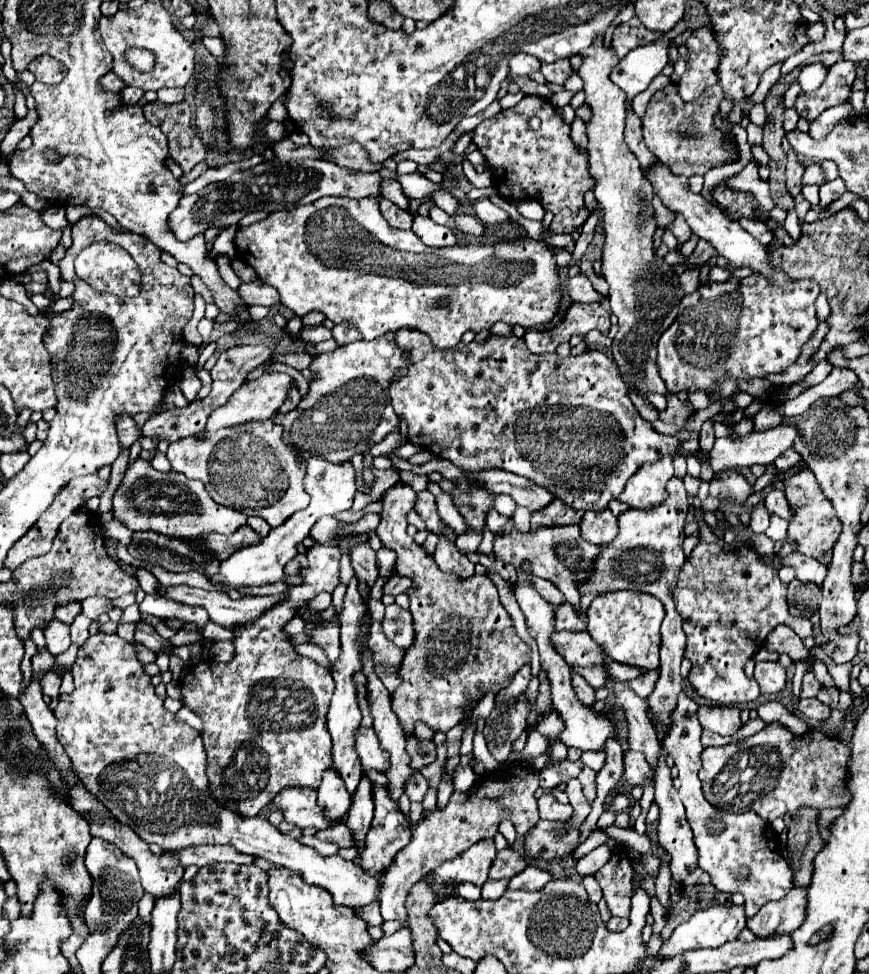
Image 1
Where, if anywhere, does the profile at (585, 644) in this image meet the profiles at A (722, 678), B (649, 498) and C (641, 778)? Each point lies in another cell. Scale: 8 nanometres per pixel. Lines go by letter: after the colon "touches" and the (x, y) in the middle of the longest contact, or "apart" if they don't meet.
A: apart
B: apart
C: apart

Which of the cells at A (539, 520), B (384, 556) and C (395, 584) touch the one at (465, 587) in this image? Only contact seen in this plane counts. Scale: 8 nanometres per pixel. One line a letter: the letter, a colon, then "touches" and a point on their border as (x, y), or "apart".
A: apart
B: touches (393, 553)
C: touches (409, 579)

